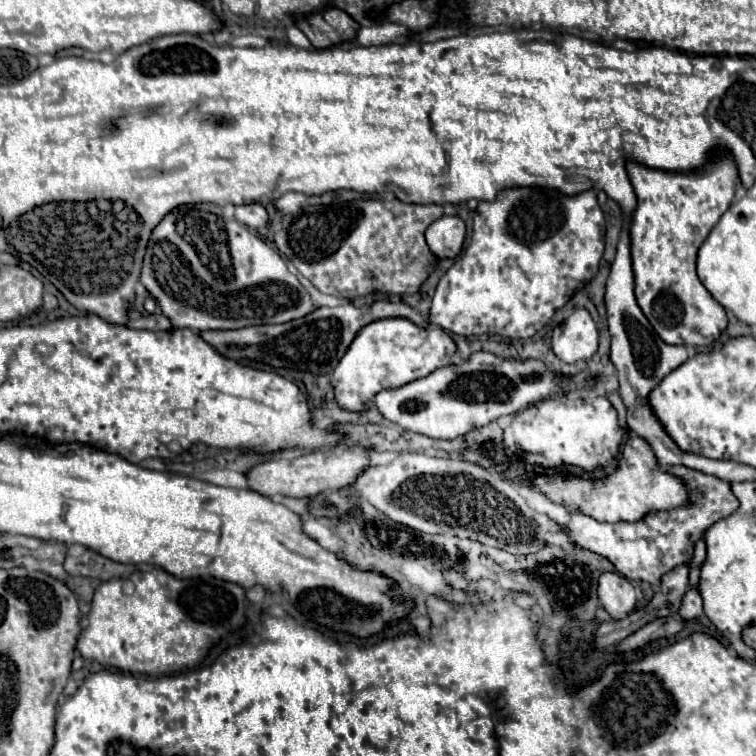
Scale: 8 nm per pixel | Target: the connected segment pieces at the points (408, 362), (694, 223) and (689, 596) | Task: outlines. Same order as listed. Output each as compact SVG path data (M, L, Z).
M405 318L371 322L357 334L347 354L329 376L335 390L335 400L343 410L361 412L369 402L373 402L377 392L401 388L441 366L451 364L451 356L455 354L455 350L455 342L437 326L423 330Z
M719 152L713 156L711 162L707 162L703 168L699 170L691 170L691 172L667 172L667 170L657 170L657 168L649 168L637 162L627 162L627 174L631 178L635 196L637 196L637 206L631 214L631 226L629 226L629 236L631 236L631 262L633 262L633 276L635 276L635 298L639 308L643 310L643 314L647 316L647 320L651 322L651 326L655 328L655 332L661 336L661 340L665 340L667 344L685 344L685 346L711 346L713 342L719 340L721 332L727 328L727 314L725 308L709 294L709 290L701 284L701 280L697 278L695 272L695 260L697 260L697 250L701 248L703 240L707 238L707 234L711 232L711 228L717 224L717 220L721 218L721 214L725 212L725 208L729 208L729 204L733 202L733 194L739 188L739 172L737 172L737 164L731 158L731 154L727 152Z
M689 586L685 596L683 596L683 602L681 602L681 608L679 608L679 616L687 622L691 620L697 620L699 614L703 614L703 604L701 604L701 594L697 588Z

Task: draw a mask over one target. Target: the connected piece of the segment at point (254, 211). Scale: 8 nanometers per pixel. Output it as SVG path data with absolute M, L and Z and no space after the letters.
M245 204L245 206L237 206L235 208L235 218L249 226L249 228L261 228L267 226L267 210L261 204Z

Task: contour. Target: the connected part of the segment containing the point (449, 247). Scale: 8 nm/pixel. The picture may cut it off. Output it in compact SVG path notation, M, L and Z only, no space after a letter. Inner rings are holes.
M441 216L425 230L427 244L437 258L455 258L465 240L465 224L459 216Z

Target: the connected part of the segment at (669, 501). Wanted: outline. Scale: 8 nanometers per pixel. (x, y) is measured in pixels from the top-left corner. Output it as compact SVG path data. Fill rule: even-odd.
M631 436L625 442L625 450L615 474L605 480L583 480L569 476L567 472L537 476L531 482L533 490L563 506L575 506L583 514L593 516L599 522L635 522L653 510L669 510L687 502L687 488L667 470L661 470L655 462L655 454L639 436Z

